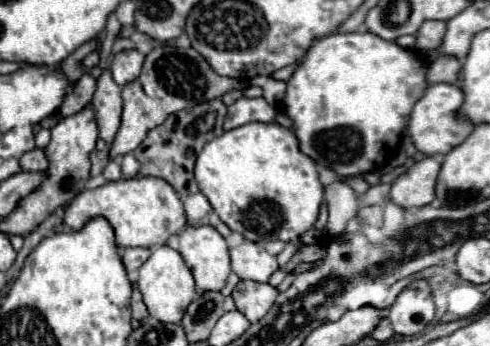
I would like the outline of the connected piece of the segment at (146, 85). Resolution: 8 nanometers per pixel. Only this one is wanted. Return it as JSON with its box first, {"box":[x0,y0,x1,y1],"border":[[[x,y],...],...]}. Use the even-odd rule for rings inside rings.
{"box":[110,45,248,157],"border":[[[160,45],[152,53],[146,55],[146,61],[142,65],[142,73],[124,85],[122,89],[122,99],[124,99],[124,113],[122,113],[122,125],[118,129],[118,135],[110,147],[110,157],[116,155],[126,155],[134,151],[146,137],[146,133],[164,119],[176,111],[194,107],[198,103],[206,103],[210,99],[222,97],[224,93],[232,89],[246,89],[248,81],[242,79],[232,79],[232,77],[222,77],[212,71],[208,61],[196,53],[192,47],[170,47],[170,45]],[[196,65],[198,65],[198,75],[196,75]]]}

